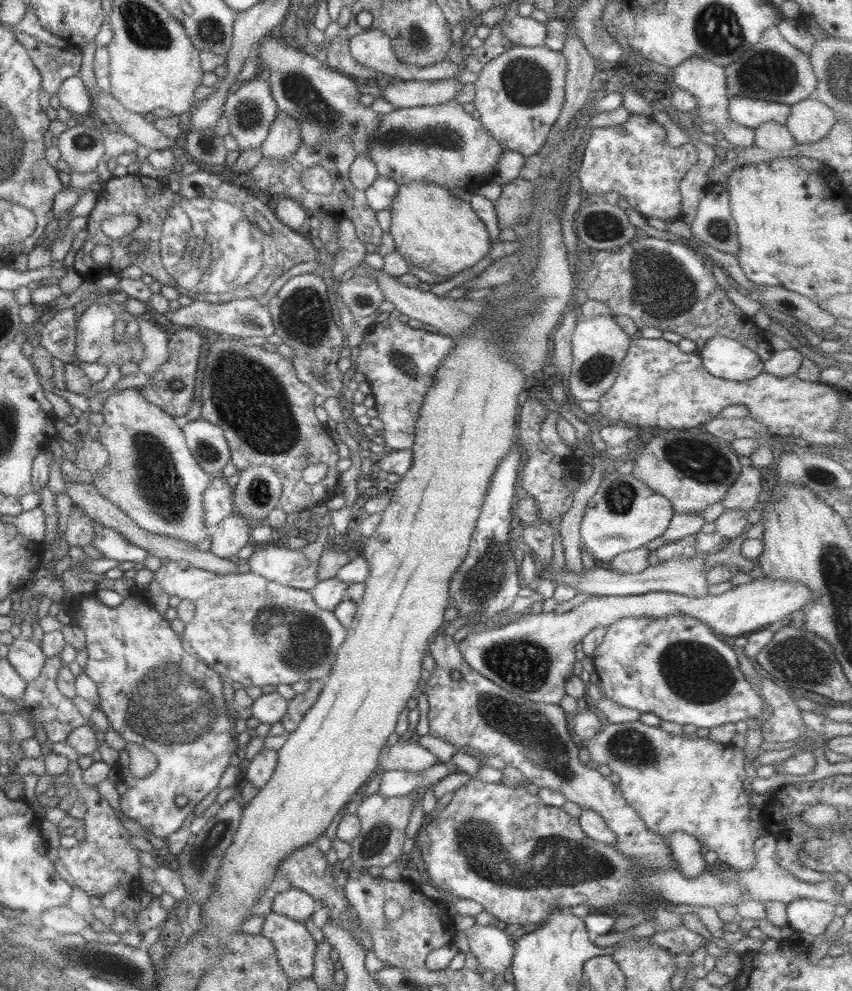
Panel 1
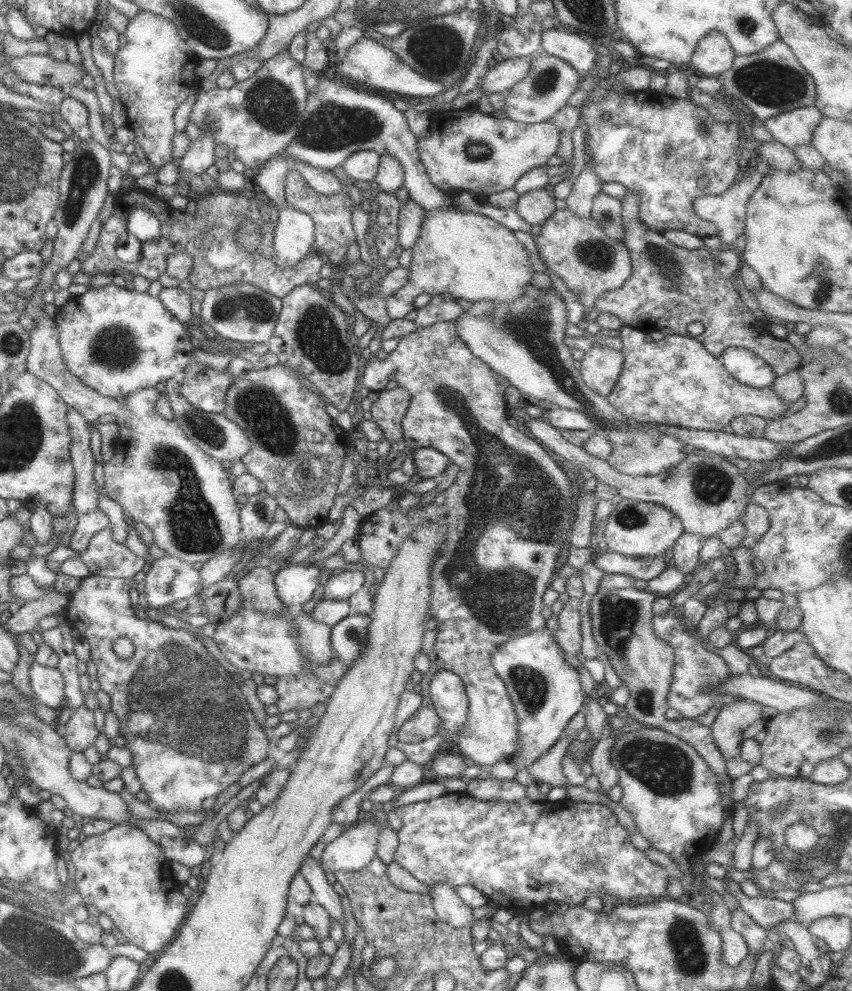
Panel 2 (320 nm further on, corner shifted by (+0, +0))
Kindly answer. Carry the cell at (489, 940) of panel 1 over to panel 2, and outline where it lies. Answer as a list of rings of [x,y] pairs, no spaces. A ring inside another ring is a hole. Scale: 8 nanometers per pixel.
[[[433,884],[428,886],[431,906],[436,917],[453,928],[471,926],[473,917],[471,909],[465,906],[449,884]]]

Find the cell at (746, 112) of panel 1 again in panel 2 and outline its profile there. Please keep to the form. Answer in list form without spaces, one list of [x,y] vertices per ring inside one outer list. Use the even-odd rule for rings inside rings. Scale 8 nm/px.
[[[807,106],[777,114],[761,124],[775,142],[791,149],[794,146],[809,144],[812,130],[815,130],[822,117],[814,106]]]

